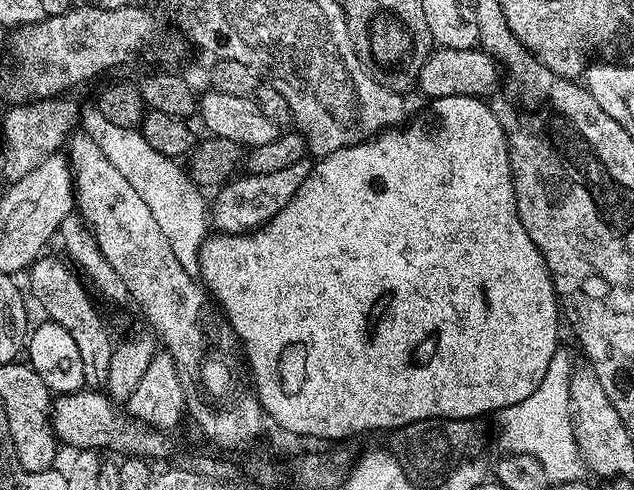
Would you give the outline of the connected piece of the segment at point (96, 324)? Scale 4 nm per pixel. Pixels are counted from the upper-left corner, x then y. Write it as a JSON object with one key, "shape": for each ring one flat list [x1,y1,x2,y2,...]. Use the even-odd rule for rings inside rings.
{"shape":[[48,256,38,258,32,266,28,267,28,274,33,298,49,313,46,314,48,321,58,322,60,326,67,328,67,332,71,332,71,340,75,340,75,348,79,348,79,360,83,360,85,386,104,387,115,342,114,339,109,339,109,334,105,331,105,322,89,299,91,294,86,283,76,274,77,279,59,259,48,258]]}

